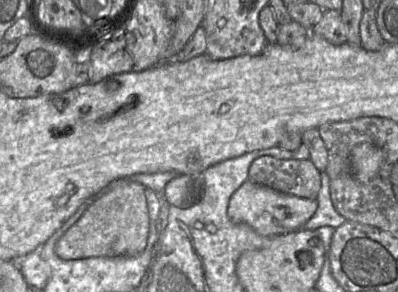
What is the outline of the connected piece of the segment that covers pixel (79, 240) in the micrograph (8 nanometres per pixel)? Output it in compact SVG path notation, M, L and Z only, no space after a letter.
M117 179L94 195L96 200L58 240L56 254L64 260L90 257L133 257L143 252L149 234L146 188L129 179Z

